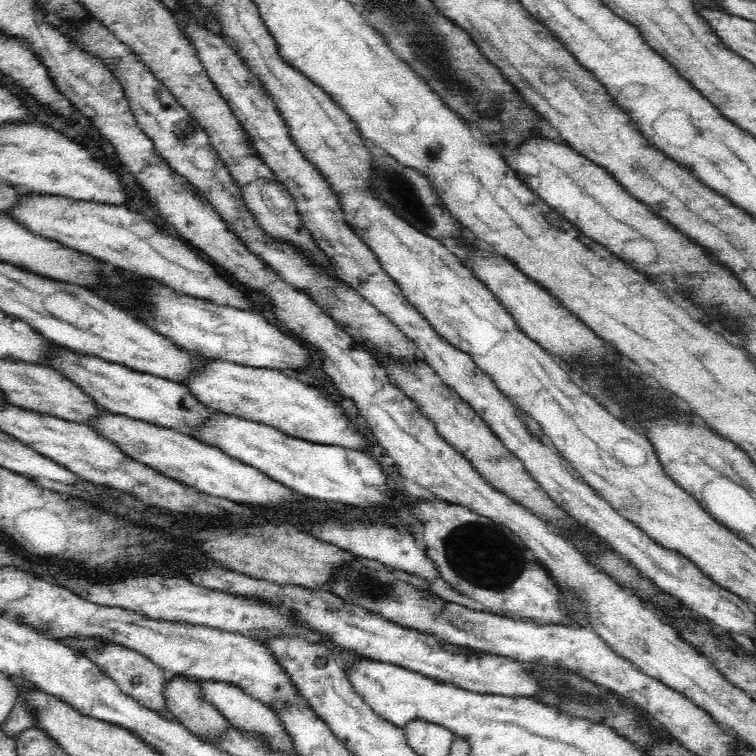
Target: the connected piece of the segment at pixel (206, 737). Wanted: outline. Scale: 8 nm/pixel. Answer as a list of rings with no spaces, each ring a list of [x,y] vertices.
[[[174,675],[166,679],[164,691],[167,699],[166,707],[168,707],[169,712],[190,734],[211,745],[216,744],[216,742],[222,742],[222,738],[230,730],[230,724],[220,714],[219,710],[216,710],[210,703],[202,699],[195,681],[186,682],[183,678],[177,678],[177,675]]]

